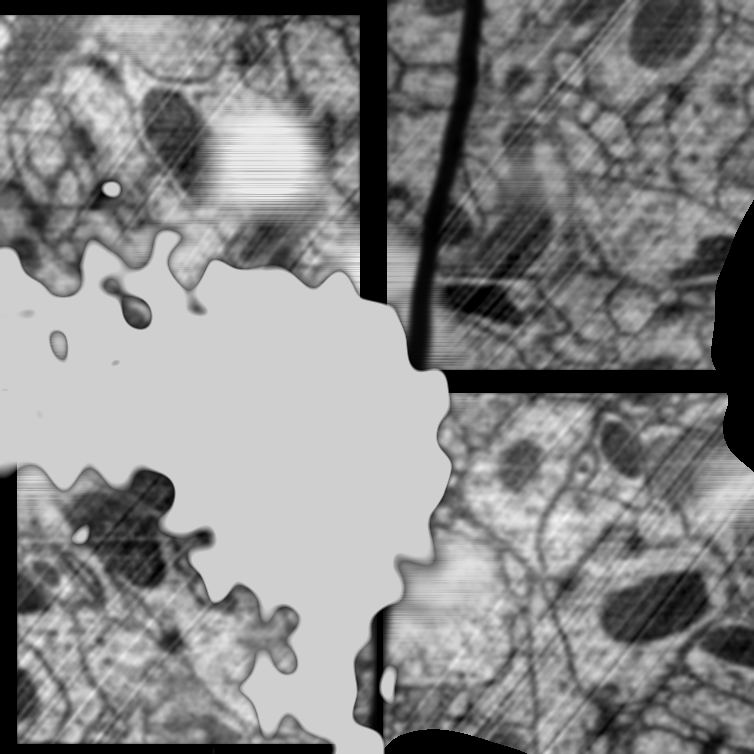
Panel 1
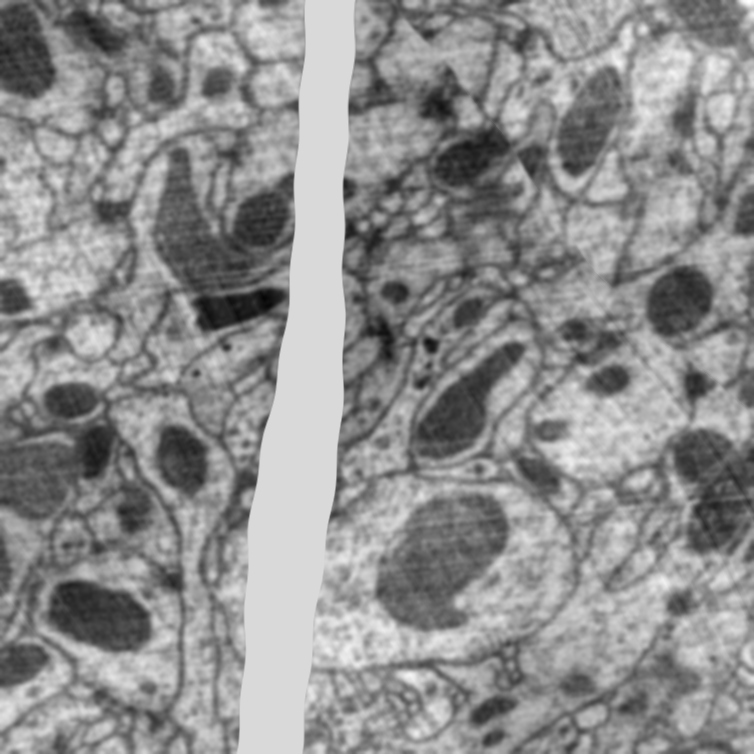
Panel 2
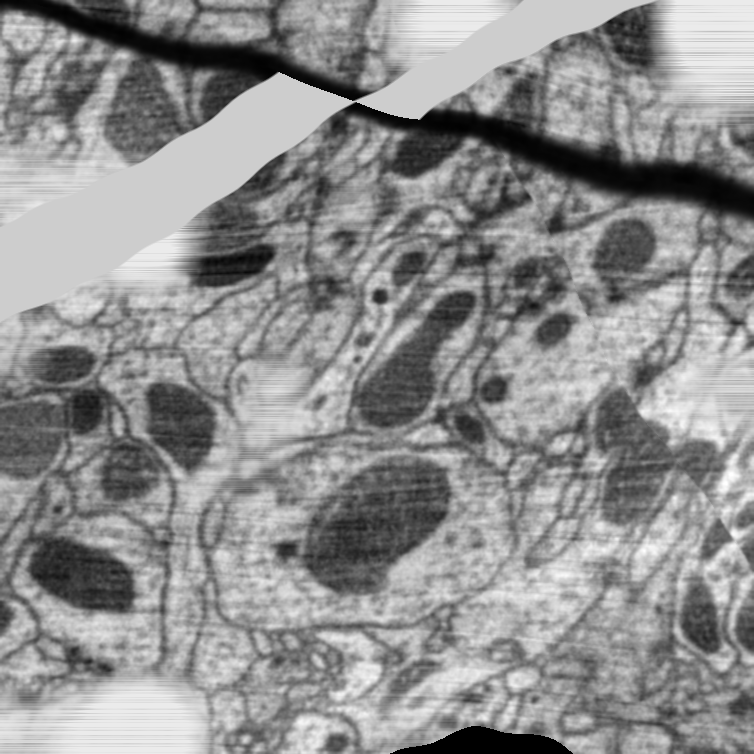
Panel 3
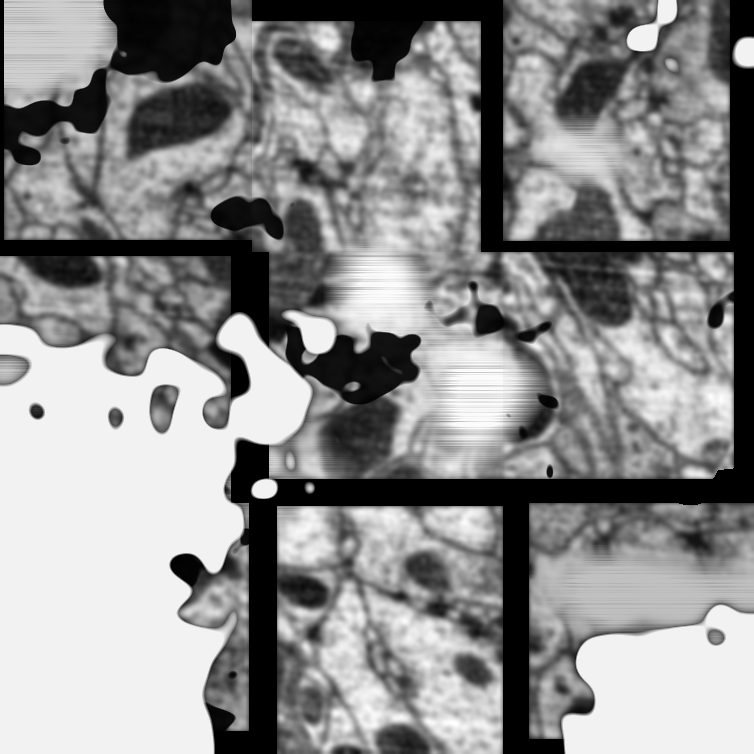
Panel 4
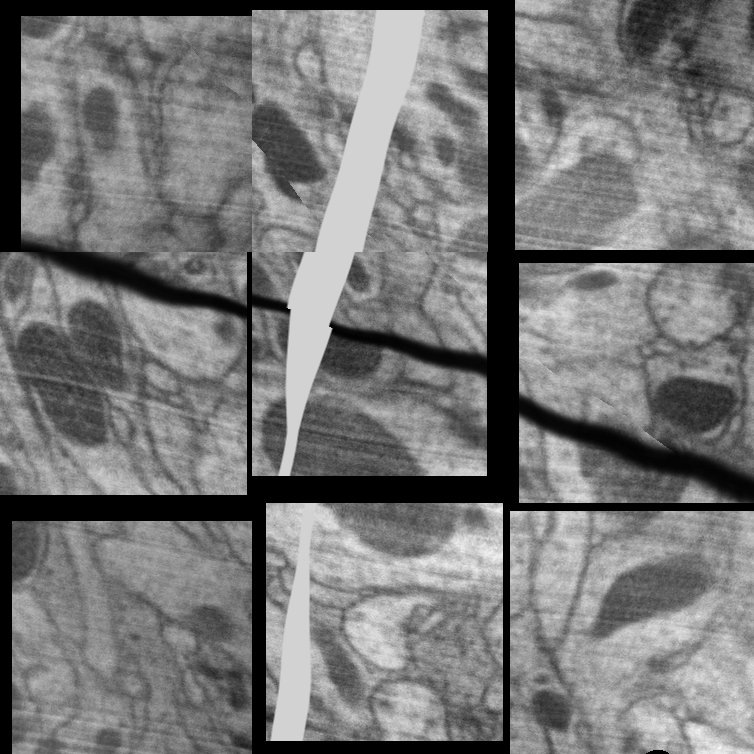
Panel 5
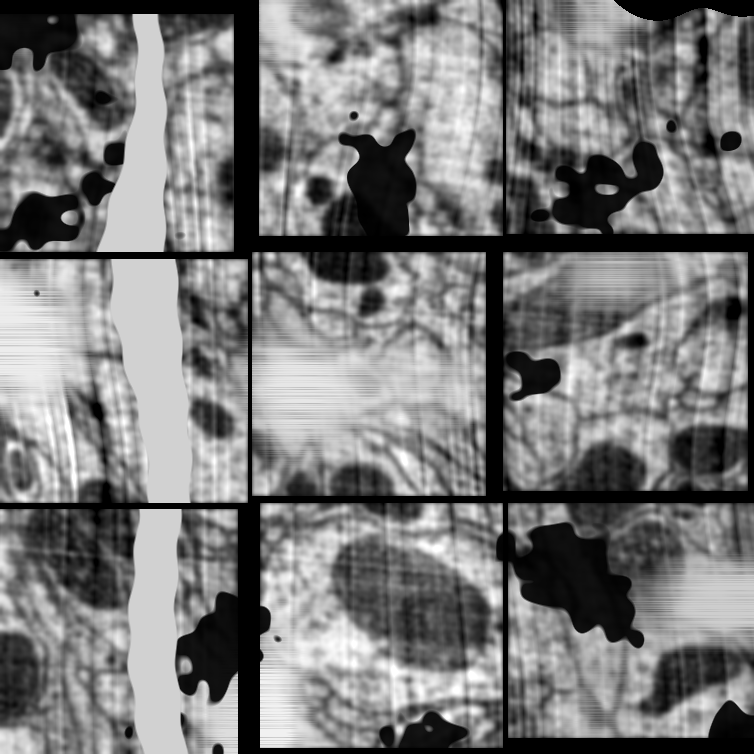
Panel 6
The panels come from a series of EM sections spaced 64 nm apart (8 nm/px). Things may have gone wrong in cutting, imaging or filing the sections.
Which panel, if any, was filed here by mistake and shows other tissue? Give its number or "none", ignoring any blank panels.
none

